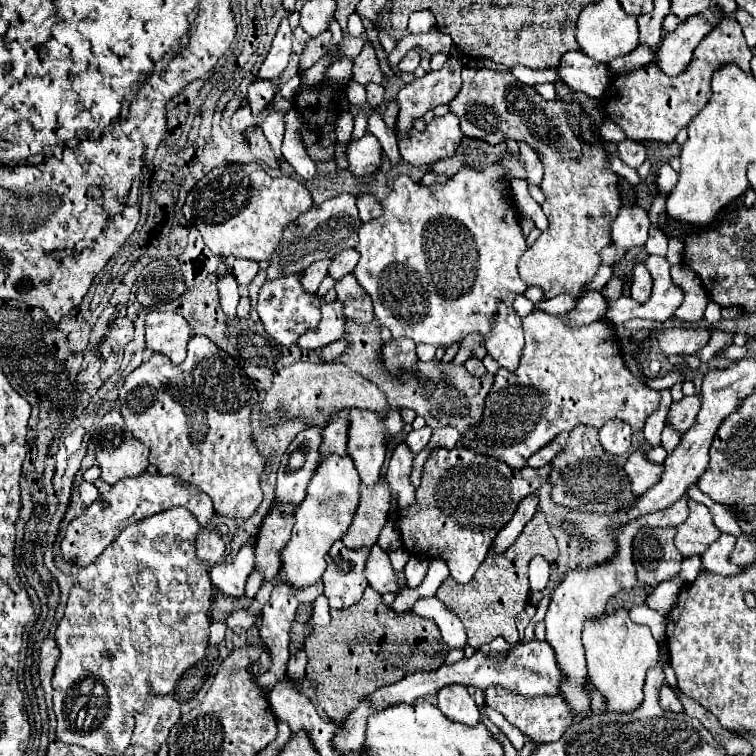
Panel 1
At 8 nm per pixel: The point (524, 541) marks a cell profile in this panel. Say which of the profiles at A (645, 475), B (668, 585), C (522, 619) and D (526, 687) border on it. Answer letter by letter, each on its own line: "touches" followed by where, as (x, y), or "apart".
A: apart
B: apart
C: touches (515, 621)
D: touches (495, 638)

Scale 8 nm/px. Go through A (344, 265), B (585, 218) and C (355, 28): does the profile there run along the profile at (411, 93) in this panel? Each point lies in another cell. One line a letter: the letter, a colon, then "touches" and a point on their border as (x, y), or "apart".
A: apart
B: touches (460, 87)
C: apart

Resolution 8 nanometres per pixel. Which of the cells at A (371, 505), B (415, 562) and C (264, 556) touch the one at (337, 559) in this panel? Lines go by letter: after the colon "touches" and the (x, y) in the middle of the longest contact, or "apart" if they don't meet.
A: touches (352, 547)
B: apart
C: apart

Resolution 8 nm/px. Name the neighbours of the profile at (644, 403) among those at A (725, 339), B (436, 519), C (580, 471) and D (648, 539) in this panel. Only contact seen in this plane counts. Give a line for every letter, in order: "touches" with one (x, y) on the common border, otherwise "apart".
A: apart
B: touches (492, 457)
C: touches (584, 424)
D: apart

